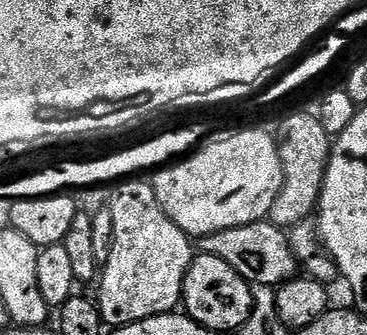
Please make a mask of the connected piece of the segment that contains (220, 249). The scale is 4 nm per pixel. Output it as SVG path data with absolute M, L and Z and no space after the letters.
M268 219L256 220L247 226L235 226L231 230L219 230L210 236L200 237L199 248L204 255L223 258L235 274L249 283L280 286L298 275L299 263L292 253L289 238L284 228L276 228Z

